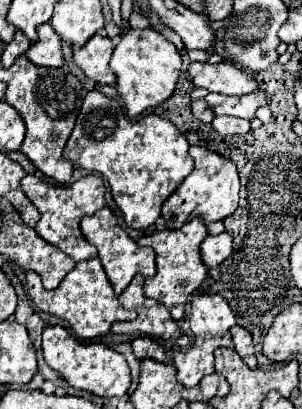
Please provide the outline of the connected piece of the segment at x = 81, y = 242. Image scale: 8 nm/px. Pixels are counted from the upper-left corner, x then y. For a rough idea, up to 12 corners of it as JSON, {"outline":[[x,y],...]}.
{"outline":[[25,176],[35,232],[75,262],[97,256],[83,216],[105,206],[101,176],[69,186]]}

